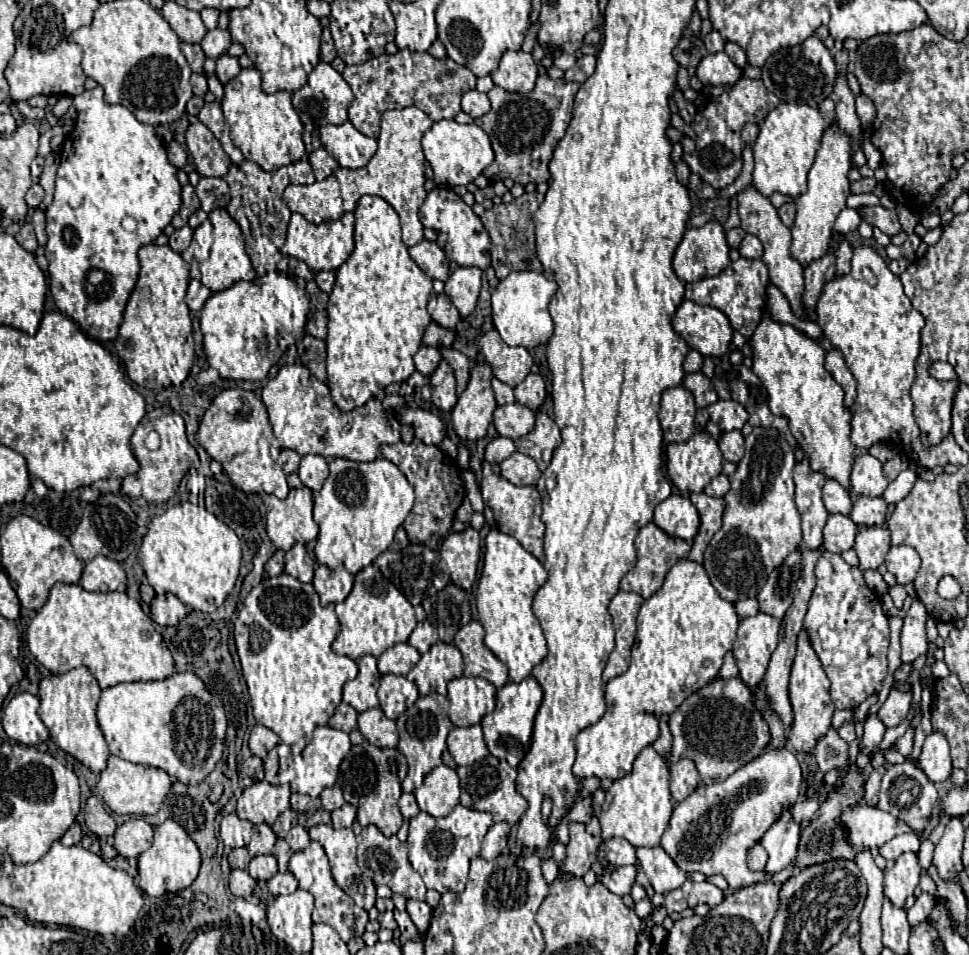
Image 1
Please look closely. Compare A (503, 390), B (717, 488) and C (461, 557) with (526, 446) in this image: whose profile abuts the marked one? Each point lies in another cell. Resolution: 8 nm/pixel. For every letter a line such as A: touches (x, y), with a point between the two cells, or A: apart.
A: apart
B: apart
C: apart

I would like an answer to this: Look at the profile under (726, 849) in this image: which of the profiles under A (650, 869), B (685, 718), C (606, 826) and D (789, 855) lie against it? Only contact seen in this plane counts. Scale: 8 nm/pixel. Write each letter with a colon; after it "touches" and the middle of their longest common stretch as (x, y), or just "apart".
A: touches (672, 860)
B: touches (735, 771)
C: touches (667, 825)
D: touches (773, 823)

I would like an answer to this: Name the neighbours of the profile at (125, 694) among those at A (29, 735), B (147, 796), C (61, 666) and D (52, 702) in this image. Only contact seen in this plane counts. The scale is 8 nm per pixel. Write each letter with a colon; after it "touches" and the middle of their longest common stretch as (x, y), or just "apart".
A: apart
B: touches (144, 765)
C: touches (138, 680)
D: touches (99, 725)

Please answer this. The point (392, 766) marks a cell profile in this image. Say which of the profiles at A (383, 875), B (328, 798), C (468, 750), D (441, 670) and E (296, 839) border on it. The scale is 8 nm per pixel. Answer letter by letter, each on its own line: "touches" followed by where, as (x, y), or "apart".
A: touches (379, 830)
B: touches (341, 790)
C: apart
D: apart
E: apart

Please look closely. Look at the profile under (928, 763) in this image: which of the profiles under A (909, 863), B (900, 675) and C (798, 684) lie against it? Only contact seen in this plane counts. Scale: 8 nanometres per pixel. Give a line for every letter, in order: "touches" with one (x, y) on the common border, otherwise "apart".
A: apart
B: apart
C: apart

